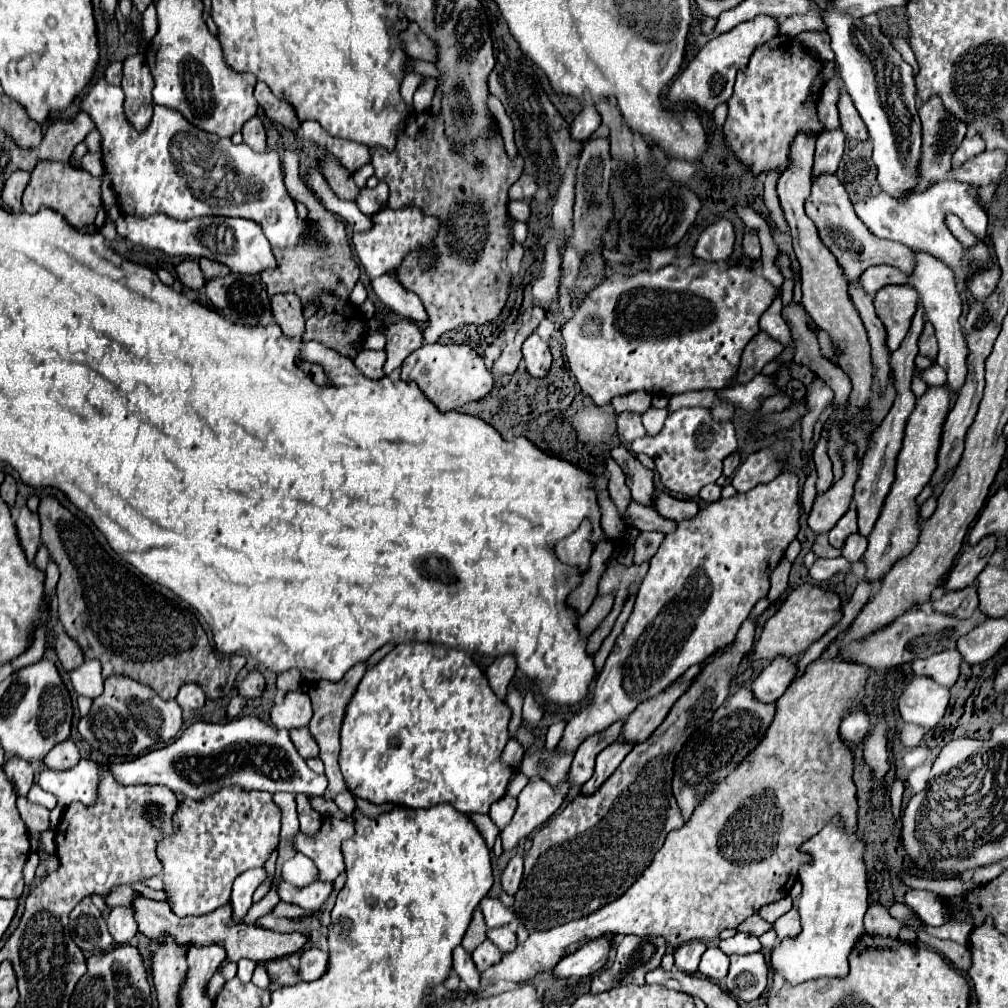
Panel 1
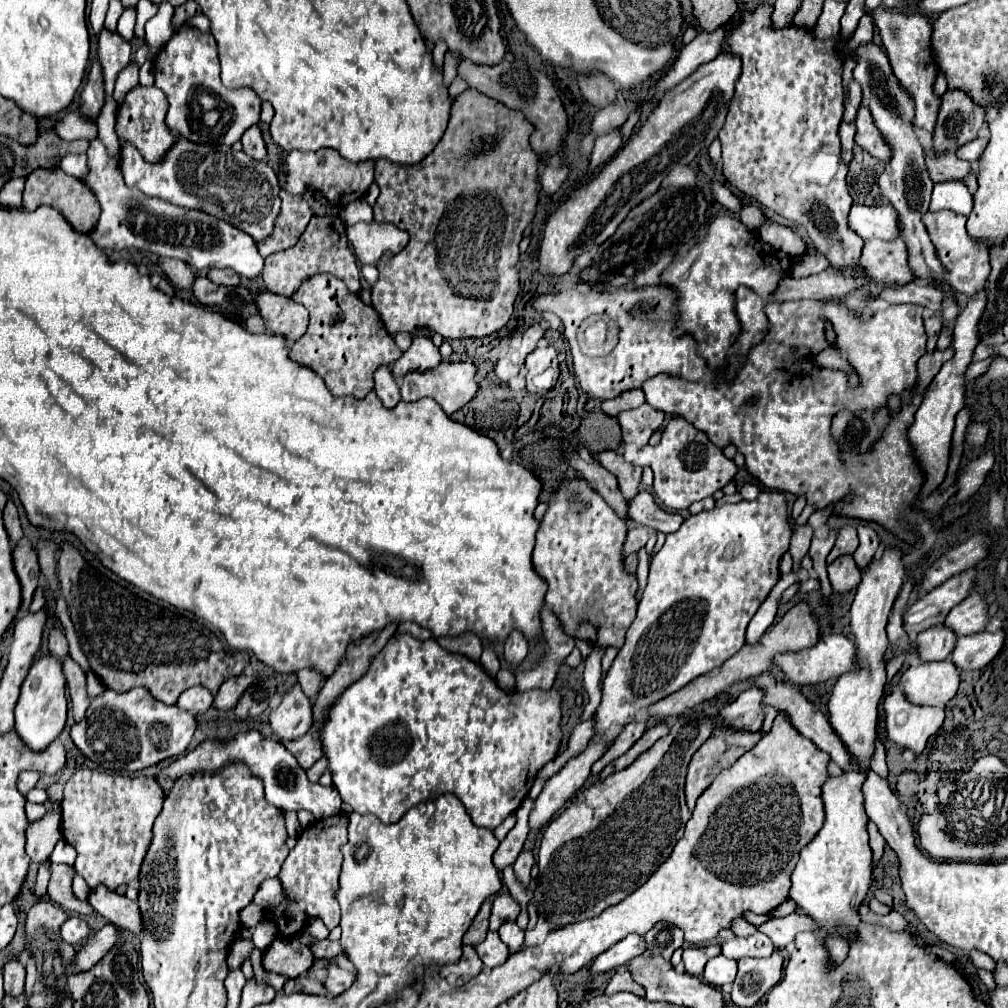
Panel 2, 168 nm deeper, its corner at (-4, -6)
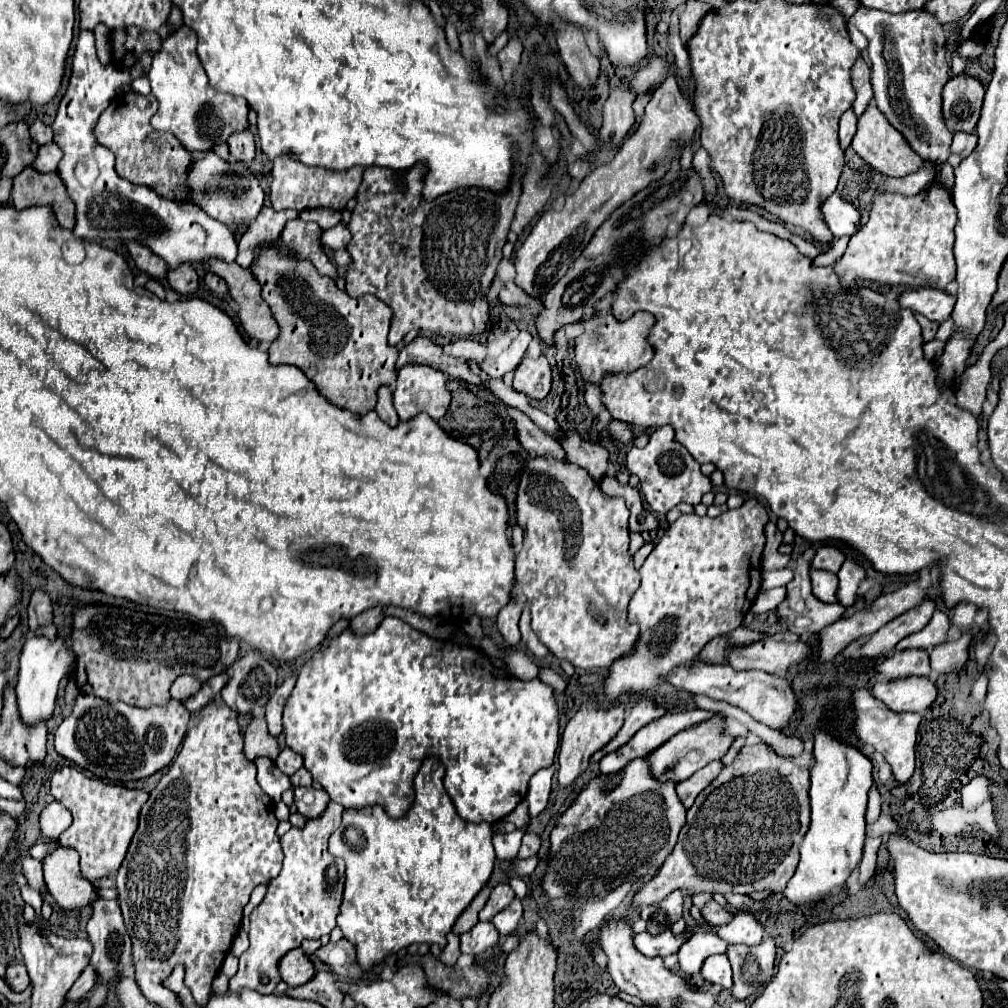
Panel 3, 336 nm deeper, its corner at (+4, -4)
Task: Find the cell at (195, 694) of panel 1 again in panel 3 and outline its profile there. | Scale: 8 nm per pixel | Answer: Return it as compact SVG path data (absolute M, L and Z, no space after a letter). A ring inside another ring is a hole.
M183 674L183 676L179 676L179 678L173 682L173 686L171 686L171 698L173 698L173 700L179 700L179 702L185 702L185 700L191 698L193 694L197 694L199 688L201 688L201 682L199 682L197 678Z

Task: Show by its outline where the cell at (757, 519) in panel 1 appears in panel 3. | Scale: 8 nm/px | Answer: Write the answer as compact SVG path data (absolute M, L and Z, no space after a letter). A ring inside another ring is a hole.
M749 498L743 506L727 510L717 518L709 516L679 516L659 538L645 564L639 568L641 586L629 602L629 624L639 624L639 638L633 650L617 658L609 666L609 674L603 684L603 694L609 702L623 694L651 690L665 684L667 676L677 666L687 666L701 652L701 648L717 638L727 636L739 628L743 614L753 606L761 588L761 556L765 548L765 526L769 522L767 508L757 500Z

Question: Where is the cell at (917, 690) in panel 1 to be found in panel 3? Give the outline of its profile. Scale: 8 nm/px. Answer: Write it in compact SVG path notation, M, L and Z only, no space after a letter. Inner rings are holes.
M869 688L853 692L853 708L855 708L855 730L859 740L871 744L877 752L885 756L885 760L893 768L893 776L897 782L907 782L915 770L915 742L917 742L917 728L923 720L923 714L893 712L881 700L877 700Z

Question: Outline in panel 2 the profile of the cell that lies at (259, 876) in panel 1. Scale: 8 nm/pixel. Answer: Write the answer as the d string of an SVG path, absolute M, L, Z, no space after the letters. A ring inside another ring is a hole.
M277 878L265 880L253 898L253 904L259 904L263 908L271 908L273 904L281 904L281 902L285 902L285 892L281 890Z

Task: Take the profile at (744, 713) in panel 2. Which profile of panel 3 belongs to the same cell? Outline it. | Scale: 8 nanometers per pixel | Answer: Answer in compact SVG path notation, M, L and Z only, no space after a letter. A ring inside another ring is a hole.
M715 712L709 720L699 722L697 726L691 726L687 730L681 730L679 734L675 734L671 740L667 740L665 744L661 744L653 754L651 754L651 772L653 776L657 776L659 780L675 780L681 782L685 778L689 778L693 772L697 772L699 768L707 766L711 760L721 760L727 750L731 748L731 744L735 742L735 736L729 736L725 732L727 724L725 724L725 716L721 712Z

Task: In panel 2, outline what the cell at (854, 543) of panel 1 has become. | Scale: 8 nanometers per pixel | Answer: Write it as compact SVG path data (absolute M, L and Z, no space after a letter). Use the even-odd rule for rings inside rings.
M841 556L833 564L829 564L827 574L829 574L829 582L833 590L839 594L853 590L861 582L861 572L851 556Z

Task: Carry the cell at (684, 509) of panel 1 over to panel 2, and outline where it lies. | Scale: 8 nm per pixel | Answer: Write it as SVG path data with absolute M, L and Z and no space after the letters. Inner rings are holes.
M641 490L633 500L629 500L629 518L635 524L655 528L663 534L675 532L683 522L683 518L679 514L661 510L647 490Z

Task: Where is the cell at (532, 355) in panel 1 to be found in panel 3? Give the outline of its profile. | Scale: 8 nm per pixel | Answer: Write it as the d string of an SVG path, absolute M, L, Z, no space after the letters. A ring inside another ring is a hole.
M543 354L539 358L523 358L515 370L513 388L535 400L545 398L551 390L551 368L547 358Z

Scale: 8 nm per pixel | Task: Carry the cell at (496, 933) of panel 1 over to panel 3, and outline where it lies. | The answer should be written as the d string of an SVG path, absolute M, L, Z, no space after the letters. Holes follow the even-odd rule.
M515 898L515 900L513 900L513 904L509 904L505 910L501 910L499 914L495 914L491 922L493 922L493 926L497 928L499 936L501 936L501 938L505 938L507 934L515 932L515 928L519 926L521 916L523 916L521 900L519 900L519 898Z

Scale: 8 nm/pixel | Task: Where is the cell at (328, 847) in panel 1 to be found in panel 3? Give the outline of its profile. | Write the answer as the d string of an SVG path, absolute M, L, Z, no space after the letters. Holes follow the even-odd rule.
M329 802L323 816L307 820L303 828L291 828L281 846L285 852L283 868L277 878L267 884L263 902L251 912L249 948L239 956L239 970L229 982L229 990L255 990L259 994L271 994L277 986L279 958L301 944L303 938L321 938L335 928L335 916L341 904L341 890L345 884L345 864L331 856L327 850L329 836L339 828L343 806Z

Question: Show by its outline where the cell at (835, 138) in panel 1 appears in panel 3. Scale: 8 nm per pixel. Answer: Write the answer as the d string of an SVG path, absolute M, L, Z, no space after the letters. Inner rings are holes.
M847 110L841 116L841 122L839 122L839 142L841 142L841 150L849 148L855 130L857 130L857 116L853 114L853 110Z

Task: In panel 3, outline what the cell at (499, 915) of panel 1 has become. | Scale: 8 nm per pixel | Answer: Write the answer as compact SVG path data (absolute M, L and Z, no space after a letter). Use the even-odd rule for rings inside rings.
M497 884L497 886L491 890L491 896L489 896L485 908L481 910L479 920L481 920L481 922L489 922L497 912L505 910L513 900L515 900L515 892L511 890L511 886L509 886L509 884Z

